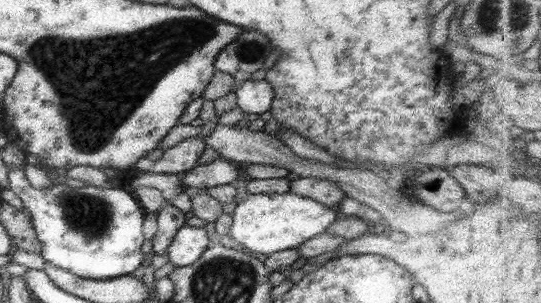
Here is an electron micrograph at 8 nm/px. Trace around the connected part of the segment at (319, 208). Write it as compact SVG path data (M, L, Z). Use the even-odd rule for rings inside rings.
M288 191L286 193L246 193L244 200L235 205L231 215L231 225L228 236L234 241L241 243L251 255L262 253L270 255L282 250L291 250L300 243L314 238L323 233L336 219L334 211L313 199Z

